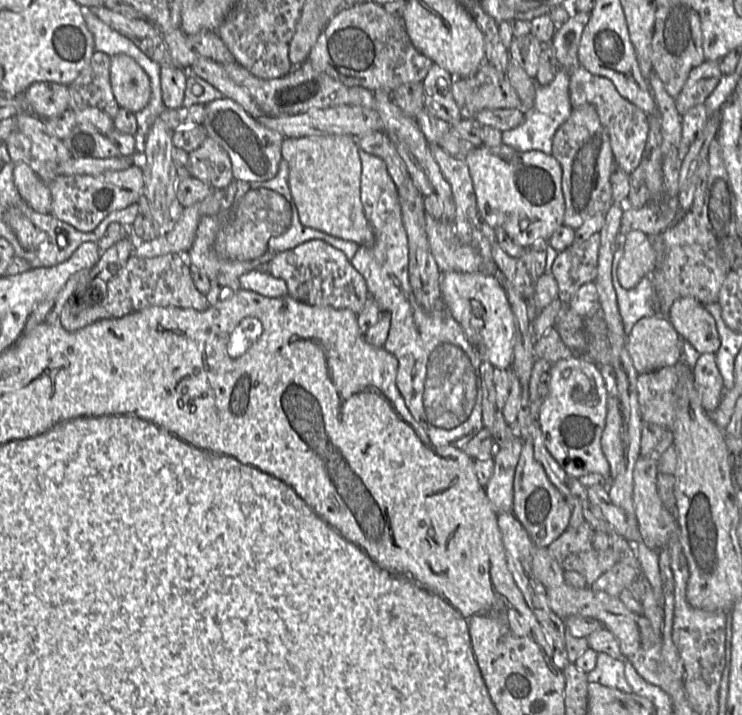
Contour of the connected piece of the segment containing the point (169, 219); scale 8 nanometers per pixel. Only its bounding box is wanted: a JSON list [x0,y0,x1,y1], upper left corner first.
[143,117,183,235]

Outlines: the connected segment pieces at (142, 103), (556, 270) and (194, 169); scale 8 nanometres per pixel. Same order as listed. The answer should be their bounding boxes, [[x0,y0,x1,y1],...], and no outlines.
[[109,54,151,113],[550,233,600,305],[189,137,234,189]]

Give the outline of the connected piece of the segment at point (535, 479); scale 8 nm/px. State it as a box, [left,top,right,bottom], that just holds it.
[512,444,571,548]

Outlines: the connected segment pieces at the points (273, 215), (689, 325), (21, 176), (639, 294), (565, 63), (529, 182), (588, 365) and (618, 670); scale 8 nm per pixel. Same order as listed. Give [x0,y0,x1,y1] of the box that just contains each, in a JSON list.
[[184,159,360,280],[667,297,721,354],[14,162,51,213],[612,271,656,334],[551,12,590,73],[463,144,563,249],[539,357,611,478],[587,653,631,693]]

